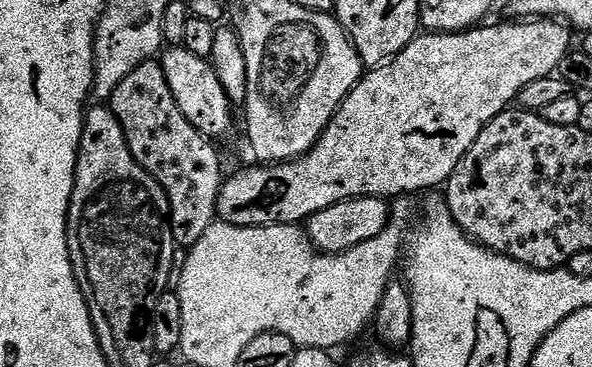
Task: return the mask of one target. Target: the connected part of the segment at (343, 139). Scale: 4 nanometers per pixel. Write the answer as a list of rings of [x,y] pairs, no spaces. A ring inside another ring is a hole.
[[[543,18],[541,21],[510,21],[514,23],[502,23],[499,27],[486,27],[479,25],[469,31],[459,31],[457,33],[422,33],[406,46],[394,59],[389,59],[381,67],[367,70],[362,76],[362,80],[344,97],[344,101],[338,107],[338,112],[332,117],[332,121],[324,129],[324,133],[318,138],[317,145],[308,152],[301,155],[299,159],[292,159],[289,163],[272,163],[269,165],[253,165],[246,167],[243,171],[238,171],[234,176],[227,178],[223,182],[218,194],[217,218],[223,223],[240,225],[241,227],[266,227],[270,223],[292,223],[301,224],[310,218],[311,215],[320,213],[328,209],[328,205],[336,205],[345,199],[359,199],[365,195],[380,197],[389,200],[390,195],[402,195],[398,197],[410,197],[413,191],[426,191],[429,187],[441,188],[449,180],[450,174],[460,165],[460,161],[472,149],[476,137],[485,127],[493,121],[502,111],[507,110],[517,100],[518,95],[524,89],[524,85],[529,85],[532,81],[540,81],[540,77],[554,75],[558,70],[560,61],[572,49],[570,43],[571,28],[565,22]]]

